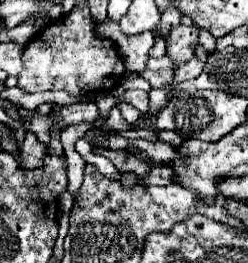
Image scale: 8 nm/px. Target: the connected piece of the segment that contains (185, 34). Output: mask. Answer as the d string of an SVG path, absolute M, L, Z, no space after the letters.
M179 25L167 37L167 55L173 57L177 65L183 65L195 55L197 45L199 29L195 25Z

